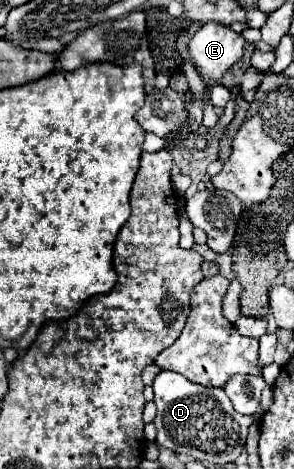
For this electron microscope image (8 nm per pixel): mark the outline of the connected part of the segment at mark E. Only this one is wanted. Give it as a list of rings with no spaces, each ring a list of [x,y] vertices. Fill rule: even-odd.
[[[214,21],[196,31],[188,47],[206,87],[210,87],[210,81],[218,81],[236,61],[242,59],[246,43],[248,41],[242,37],[242,33]]]

